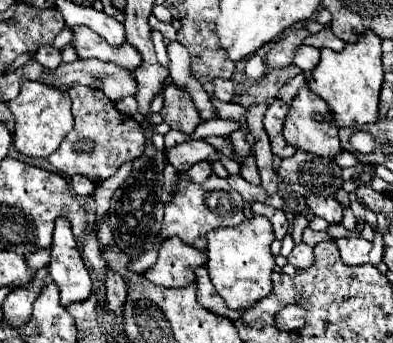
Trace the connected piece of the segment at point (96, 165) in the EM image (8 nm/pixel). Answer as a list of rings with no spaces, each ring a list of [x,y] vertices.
[[[73,85],[69,89],[69,95],[73,101],[75,127],[63,139],[59,149],[53,155],[49,155],[49,163],[61,175],[73,177],[81,173],[93,179],[95,183],[99,183],[115,175],[115,171],[125,161],[131,161],[139,157],[139,153],[143,153],[143,145],[145,145],[143,129],[139,129],[139,123],[133,117],[127,117],[121,111],[117,111],[115,103],[107,99],[103,91],[85,85]]]

